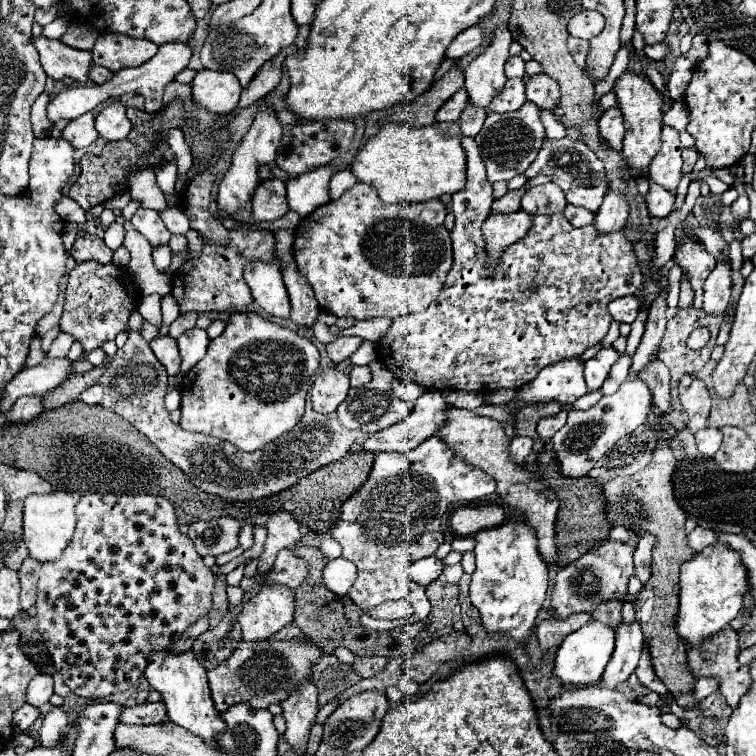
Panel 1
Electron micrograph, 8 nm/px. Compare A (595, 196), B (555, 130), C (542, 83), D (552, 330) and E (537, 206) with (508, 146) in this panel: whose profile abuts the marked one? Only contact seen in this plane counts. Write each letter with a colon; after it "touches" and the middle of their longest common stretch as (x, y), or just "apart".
A: touches (538, 151)
B: touches (542, 123)
C: touches (534, 103)
D: touches (480, 155)
E: apart

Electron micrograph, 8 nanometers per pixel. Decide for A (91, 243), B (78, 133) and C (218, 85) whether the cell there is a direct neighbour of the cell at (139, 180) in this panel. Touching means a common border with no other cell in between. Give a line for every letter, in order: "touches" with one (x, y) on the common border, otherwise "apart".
A: apart
B: apart
C: apart

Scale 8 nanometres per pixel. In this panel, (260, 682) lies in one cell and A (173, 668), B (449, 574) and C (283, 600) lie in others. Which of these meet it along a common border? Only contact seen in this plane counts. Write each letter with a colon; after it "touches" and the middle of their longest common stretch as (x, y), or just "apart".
A: touches (211, 694)
B: apart
C: touches (255, 641)

